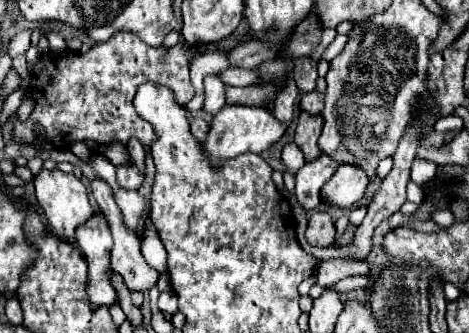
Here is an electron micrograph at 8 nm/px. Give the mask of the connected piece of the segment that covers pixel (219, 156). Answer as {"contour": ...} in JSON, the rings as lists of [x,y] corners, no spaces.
{"contour":[[[224,106],[218,114],[212,116],[208,136],[200,146],[206,158],[210,160],[210,164],[218,168],[224,160],[236,158],[246,152],[262,154],[266,148],[276,144],[284,132],[286,132],[286,126],[280,124],[272,116],[272,112],[266,110],[264,106]]]}

